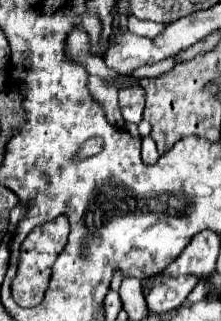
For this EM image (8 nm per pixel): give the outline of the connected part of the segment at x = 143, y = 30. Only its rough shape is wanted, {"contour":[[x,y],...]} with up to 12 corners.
{"contour":[[128,17],[128,30],[147,39],[165,31],[167,23],[137,21]]}

